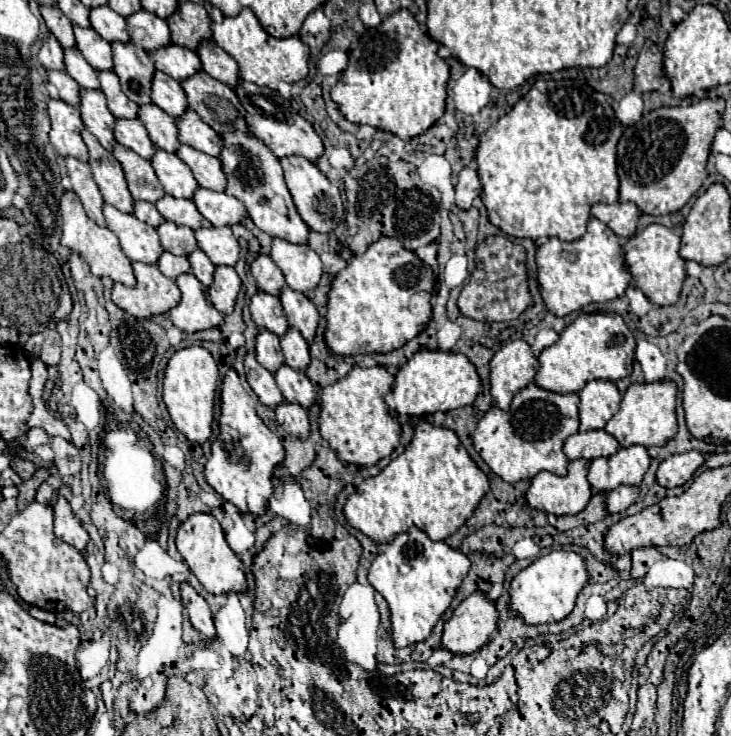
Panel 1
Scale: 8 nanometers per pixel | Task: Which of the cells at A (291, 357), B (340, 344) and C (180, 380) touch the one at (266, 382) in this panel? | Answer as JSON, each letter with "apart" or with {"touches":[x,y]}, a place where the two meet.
{"A":"apart","B":"apart","C":"apart"}

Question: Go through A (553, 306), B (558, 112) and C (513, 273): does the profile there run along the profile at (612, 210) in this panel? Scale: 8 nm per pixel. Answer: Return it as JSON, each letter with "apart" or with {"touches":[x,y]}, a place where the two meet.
{"A":{"touches":[607,226]},"B":{"touches":[600,202]},"C":"apart"}

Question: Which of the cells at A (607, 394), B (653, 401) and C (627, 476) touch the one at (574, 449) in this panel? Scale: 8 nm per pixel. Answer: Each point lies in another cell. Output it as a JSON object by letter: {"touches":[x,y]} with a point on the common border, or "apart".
{"A":{"touches":[591,430]},"B":{"touches":[612,436]},"C":{"touches":[605,456]}}

